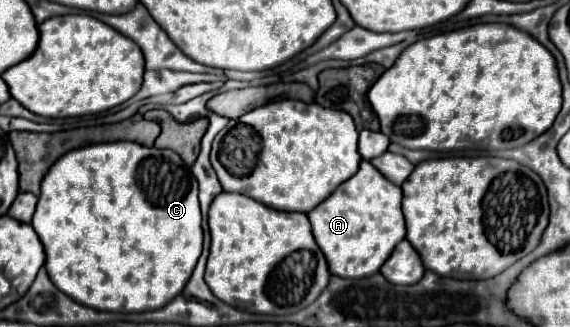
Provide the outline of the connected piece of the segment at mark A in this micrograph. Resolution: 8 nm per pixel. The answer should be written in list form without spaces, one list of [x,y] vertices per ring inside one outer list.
[[[362,161],[358,173],[344,181],[326,201],[308,213],[316,243],[326,255],[330,273],[348,279],[370,277],[378,273],[392,249],[406,237],[402,215],[402,189],[392,185],[368,161]]]

